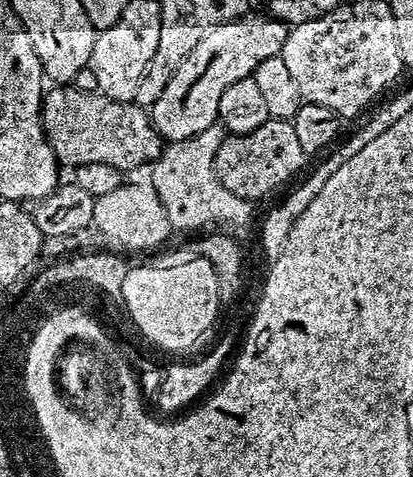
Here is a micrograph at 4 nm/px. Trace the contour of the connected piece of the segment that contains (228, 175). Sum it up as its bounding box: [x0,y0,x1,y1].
[215,118,307,202]

